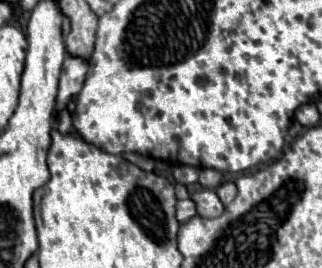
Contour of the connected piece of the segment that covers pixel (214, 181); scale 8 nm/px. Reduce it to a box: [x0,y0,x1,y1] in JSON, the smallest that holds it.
[200,169,222,189]

